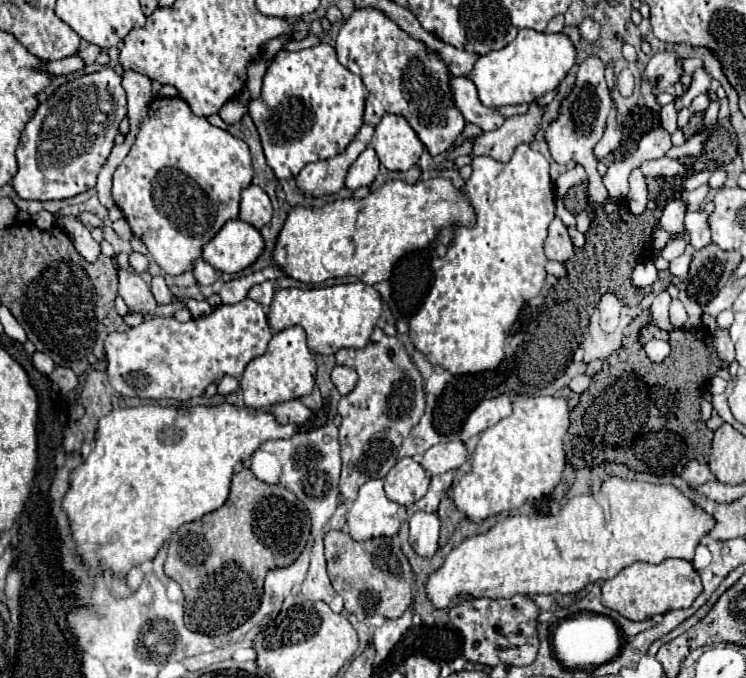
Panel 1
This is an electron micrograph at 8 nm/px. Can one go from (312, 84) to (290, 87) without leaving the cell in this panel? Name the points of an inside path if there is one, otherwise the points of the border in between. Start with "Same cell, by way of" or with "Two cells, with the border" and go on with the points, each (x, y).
Same cell, by way of (302, 74)

